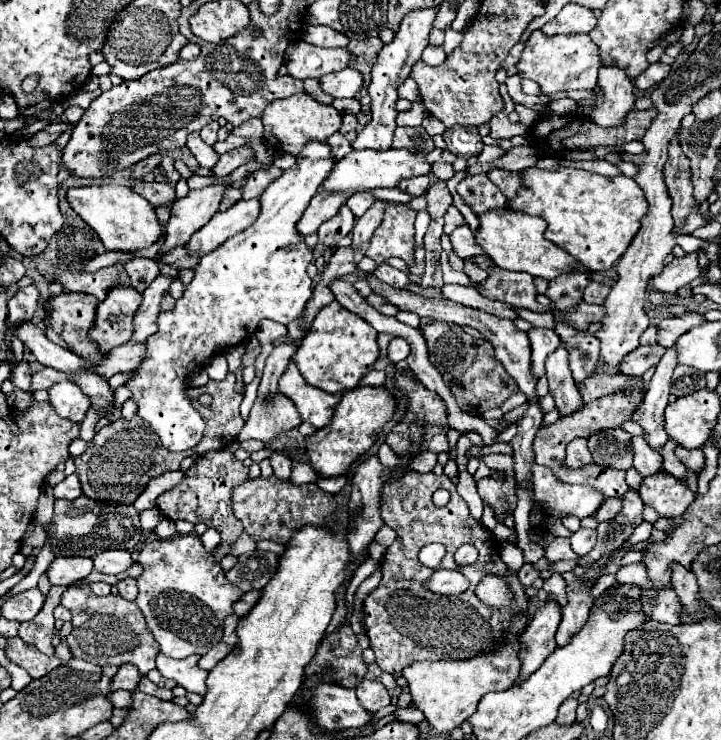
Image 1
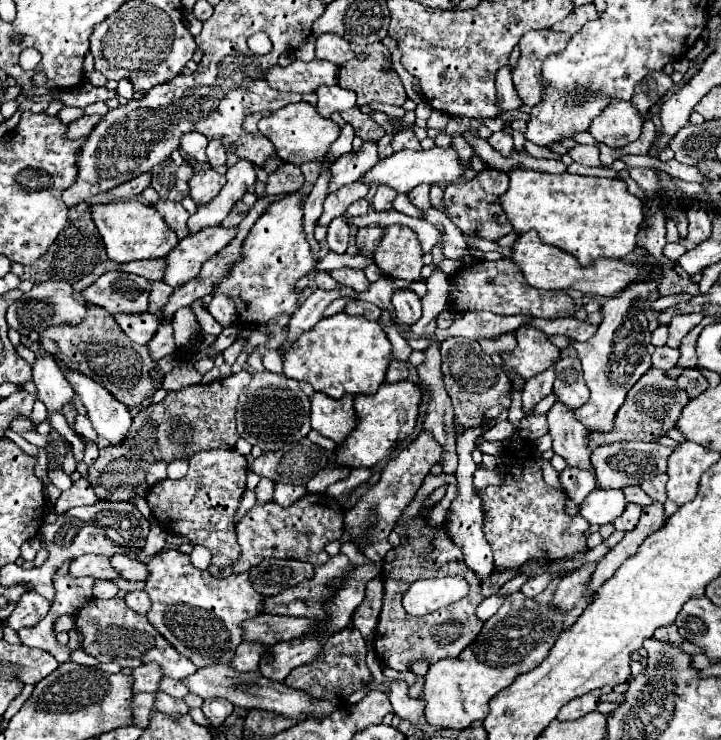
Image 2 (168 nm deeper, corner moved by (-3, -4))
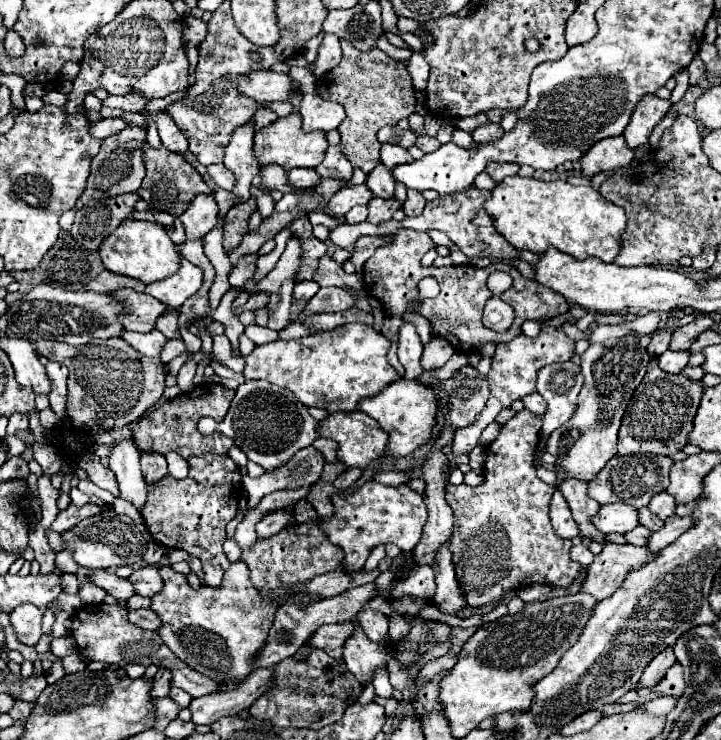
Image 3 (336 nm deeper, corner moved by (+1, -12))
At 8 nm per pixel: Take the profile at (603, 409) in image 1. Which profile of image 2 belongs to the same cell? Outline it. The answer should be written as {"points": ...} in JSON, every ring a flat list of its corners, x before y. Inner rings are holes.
{"points":[[648,370,646,376,642,376,634,384,634,388,630,388,622,408,618,410,618,416,614,418,614,428,610,432,591,432,588,434,588,439,596,446,622,442,622,440,654,442,658,436,664,436,670,428,674,428,674,424,686,404,688,404,688,396,686,396,686,392,678,390,676,380,666,378,666,372,662,372,662,370]]}

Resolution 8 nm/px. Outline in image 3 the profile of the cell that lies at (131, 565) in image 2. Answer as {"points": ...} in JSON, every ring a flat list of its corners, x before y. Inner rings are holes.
{"points":[[144,566,144,568,134,570,130,576,130,582,134,584,136,594,148,596,148,598,152,598,154,594,162,590,162,578,156,566]]}

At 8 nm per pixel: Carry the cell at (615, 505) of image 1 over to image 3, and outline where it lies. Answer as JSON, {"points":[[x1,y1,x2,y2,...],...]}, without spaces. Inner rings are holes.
{"points":[[638,526,638,528,634,528,632,532,626,534,628,544,634,544,634,546,646,546,646,540,648,540,648,538,650,538,650,532,648,532,648,528,644,528,644,526]]}

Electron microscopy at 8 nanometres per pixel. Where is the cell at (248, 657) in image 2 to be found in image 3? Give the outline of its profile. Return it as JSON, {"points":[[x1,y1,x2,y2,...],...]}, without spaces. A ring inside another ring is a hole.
{"points":[[364,584,364,586,358,586,358,588,352,588,352,590,346,590,334,598,324,598,324,600,318,600,318,602,312,602,308,608,298,608,298,604,286,604,286,606,280,606,276,610,276,618,274,618,274,624,270,628,270,634,268,634,268,642,266,646,260,650,258,654,258,660,254,664,254,668,272,668,274,664,278,664,280,660,288,658,288,656,294,656,296,650,322,626,322,624,334,624,334,622,348,622,352,620,358,610,372,598,378,596,378,590,376,590,376,584]]}

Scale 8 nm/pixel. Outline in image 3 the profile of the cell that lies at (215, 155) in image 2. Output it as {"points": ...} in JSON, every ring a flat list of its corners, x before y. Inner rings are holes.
{"points":[[214,164,214,166,208,166,208,174,214,178,214,182,224,188,224,190,232,190,234,188,234,174,230,170,224,168,224,164]]}

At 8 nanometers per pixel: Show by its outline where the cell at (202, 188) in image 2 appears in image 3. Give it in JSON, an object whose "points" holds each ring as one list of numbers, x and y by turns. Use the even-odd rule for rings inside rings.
{"points":[[196,196,190,208,180,216,188,240,202,240,218,222,218,204,212,196]]}

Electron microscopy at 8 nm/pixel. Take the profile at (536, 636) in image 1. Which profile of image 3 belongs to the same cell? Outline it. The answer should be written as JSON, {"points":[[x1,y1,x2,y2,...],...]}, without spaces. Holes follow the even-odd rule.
{"points":[[606,544,602,552,594,558,588,568,588,578,582,584,582,592,592,594,596,600,608,598,618,590,632,568,640,568,658,556,646,548,636,548,632,544]]}

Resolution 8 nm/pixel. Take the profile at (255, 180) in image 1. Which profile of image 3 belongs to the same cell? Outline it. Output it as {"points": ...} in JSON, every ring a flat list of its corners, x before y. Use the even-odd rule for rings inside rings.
{"points":[[294,168,288,172,288,180,292,186,296,188,312,188,316,184,320,184,320,176,316,174,316,170,312,168]]}

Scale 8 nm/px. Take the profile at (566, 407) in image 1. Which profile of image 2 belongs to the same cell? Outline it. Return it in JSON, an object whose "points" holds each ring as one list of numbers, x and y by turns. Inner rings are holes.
{"points":[[560,400,554,402,554,406,548,410,548,424,550,424,550,436,554,440,554,452,560,454,568,466,578,468,592,468,590,464,590,446,586,438,586,428,578,424,574,410,568,410,566,404]]}

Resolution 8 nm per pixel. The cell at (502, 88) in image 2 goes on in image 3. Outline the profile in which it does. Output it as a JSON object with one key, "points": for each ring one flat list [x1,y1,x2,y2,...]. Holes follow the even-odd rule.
{"points":[[478,114,472,118,458,118,454,124,456,124,456,128,462,128,464,132,472,132,474,128,478,128,482,124,488,124,488,118,486,118,486,114]]}

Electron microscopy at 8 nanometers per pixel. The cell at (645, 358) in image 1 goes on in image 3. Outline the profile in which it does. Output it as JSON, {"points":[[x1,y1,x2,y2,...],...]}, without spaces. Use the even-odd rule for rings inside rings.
{"points":[[666,350,658,362,660,362,660,368,664,372,670,372,670,374,678,374,686,368,688,364,688,358,690,358,690,352,674,352,674,350]]}

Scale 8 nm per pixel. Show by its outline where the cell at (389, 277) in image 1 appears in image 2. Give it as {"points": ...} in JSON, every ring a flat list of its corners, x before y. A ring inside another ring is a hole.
{"points":[[398,288,392,296,392,304,396,308,396,316,400,324,414,324,422,314,420,298,410,288]]}

